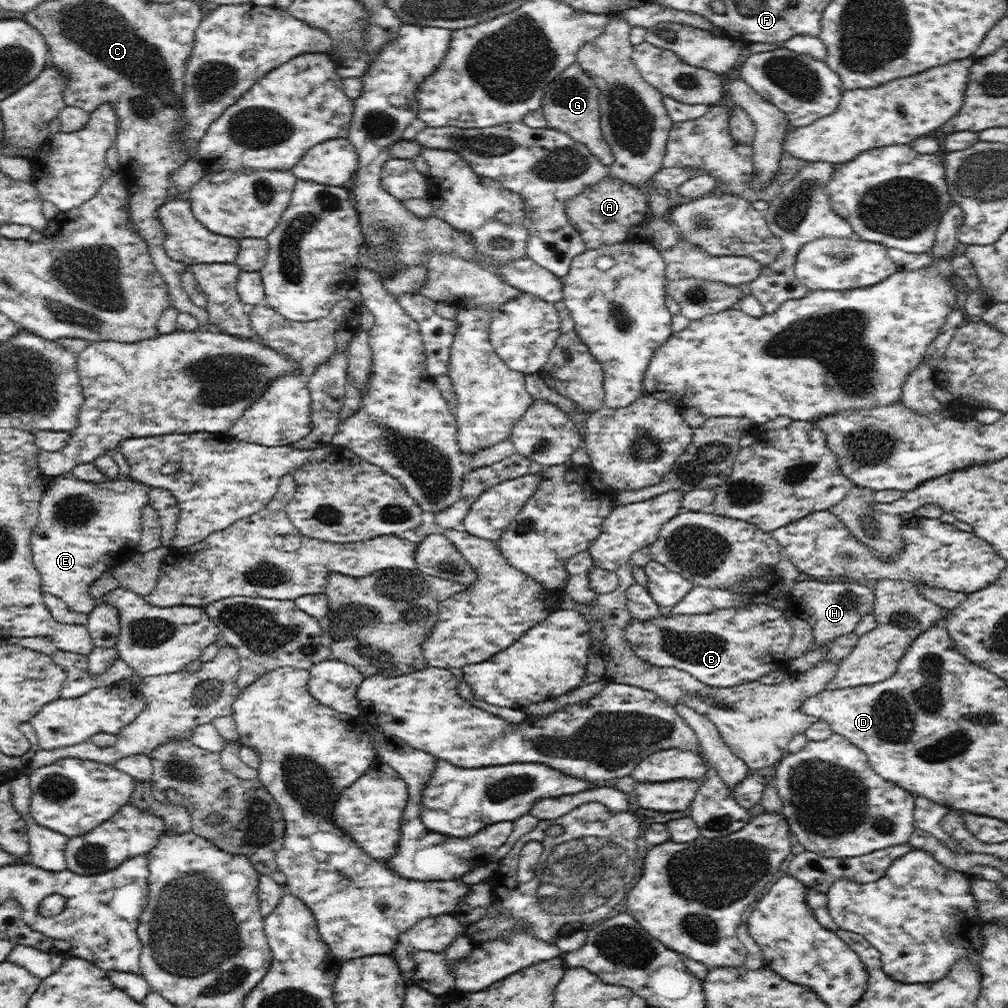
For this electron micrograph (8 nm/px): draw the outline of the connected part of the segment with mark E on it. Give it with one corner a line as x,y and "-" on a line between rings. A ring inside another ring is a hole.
69,474
50,477
46,486
40,500
38,523
31,536
33,563
41,574
41,589
61,598
70,610
89,614
97,604
89,593
93,582
107,570
130,561
139,552
142,509
149,504
151,487
129,477
96,483
76,479

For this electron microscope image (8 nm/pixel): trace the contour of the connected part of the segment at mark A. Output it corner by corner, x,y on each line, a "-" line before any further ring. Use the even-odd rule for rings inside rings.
611,176
583,190
578,196
569,198
565,204
565,213
571,225
582,236
586,249
614,245
630,239
628,230
648,217
648,209
648,198
640,187

